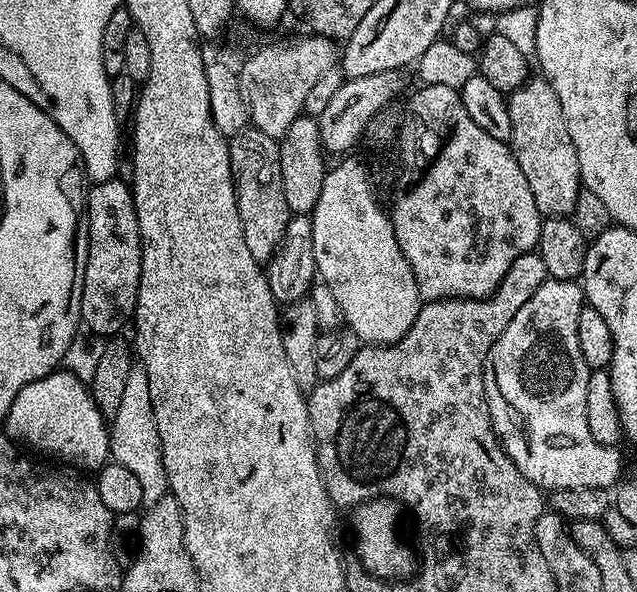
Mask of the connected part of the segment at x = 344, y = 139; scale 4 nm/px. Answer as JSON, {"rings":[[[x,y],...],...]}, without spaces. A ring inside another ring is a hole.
{"rings":[[[388,70],[380,74],[368,74],[364,78],[352,78],[351,80],[343,79],[340,90],[336,90],[335,96],[328,101],[328,107],[324,109],[324,114],[317,116],[318,129],[320,130],[320,138],[322,147],[327,153],[342,152],[338,154],[346,154],[354,143],[363,139],[363,132],[368,122],[380,111],[381,108],[387,107],[389,104],[395,103],[399,98],[398,95],[406,88],[407,73],[402,70]]]}

